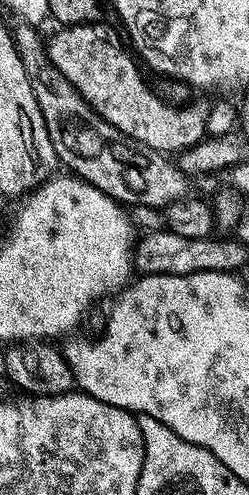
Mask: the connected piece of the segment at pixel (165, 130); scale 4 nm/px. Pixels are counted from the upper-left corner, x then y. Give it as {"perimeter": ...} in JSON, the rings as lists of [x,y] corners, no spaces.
{"perimeter":[[[94,22],[60,26],[59,32],[52,39],[48,38],[45,43],[47,56],[51,58],[53,66],[80,91],[87,104],[101,117],[105,117],[105,121],[121,129],[121,133],[149,145],[149,149],[157,149],[164,153],[178,153],[187,151],[188,148],[201,142],[207,135],[208,104],[191,101],[186,105],[176,105],[163,100],[156,88],[151,83],[147,84],[147,79],[143,76],[144,68],[137,62],[136,56],[126,46],[123,48],[121,44],[114,43],[109,36],[102,35],[97,28],[99,27]]]}

